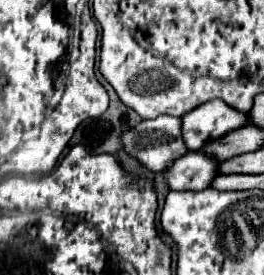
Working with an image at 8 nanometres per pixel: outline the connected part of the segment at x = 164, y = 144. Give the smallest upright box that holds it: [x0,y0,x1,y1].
[123,116,189,172]

